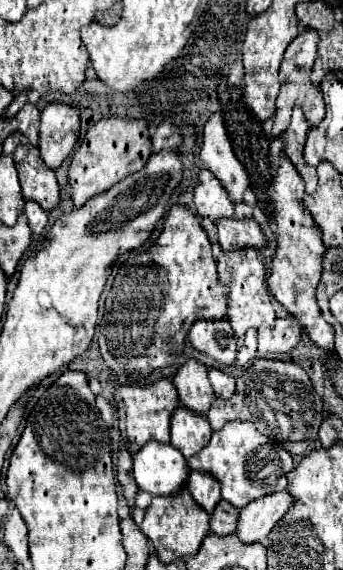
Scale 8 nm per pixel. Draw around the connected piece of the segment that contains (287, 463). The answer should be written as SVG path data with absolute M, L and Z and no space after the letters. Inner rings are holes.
M230 421L212 433L210 443L190 457L188 465L190 469L212 473L222 485L222 499L242 509L252 499L286 489L286 473L294 467L294 461L282 445L260 433L252 421Z

